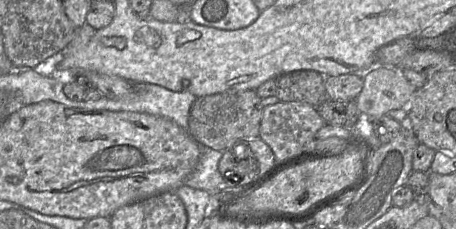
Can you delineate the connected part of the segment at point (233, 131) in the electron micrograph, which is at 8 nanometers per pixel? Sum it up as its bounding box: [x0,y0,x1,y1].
[187,90,263,151]

